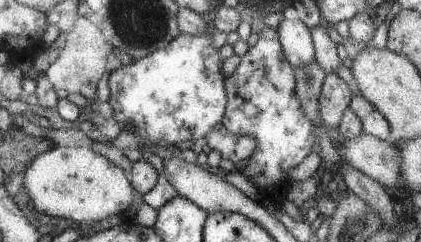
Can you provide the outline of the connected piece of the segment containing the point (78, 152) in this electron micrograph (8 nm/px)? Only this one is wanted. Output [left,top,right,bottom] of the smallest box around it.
[23,146,134,225]

